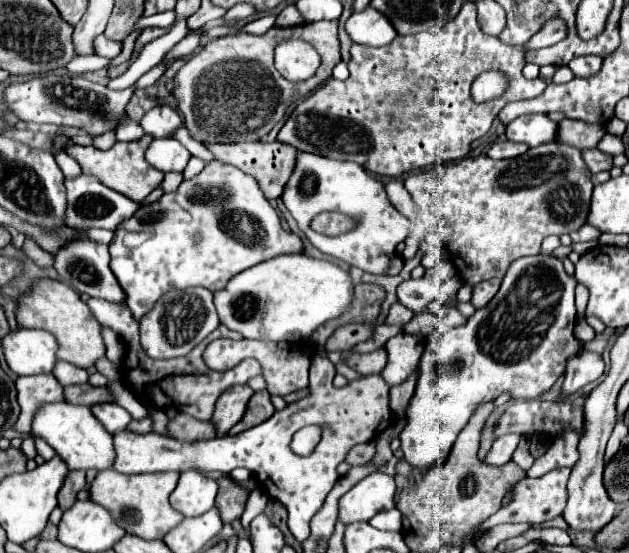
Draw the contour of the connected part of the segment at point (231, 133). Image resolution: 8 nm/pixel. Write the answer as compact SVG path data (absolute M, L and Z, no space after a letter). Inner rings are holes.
M331 20L331 22L307 22L301 26L293 26L293 28L271 28L261 36L255 34L247 34L247 32L239 32L235 36L227 36L227 38L217 38L213 42L209 42L207 46L203 46L197 54L193 54L187 64L177 72L175 82L177 82L177 92L173 92L175 100L177 100L177 108L185 118L185 126L191 132L193 138L197 138L199 142L241 142L241 140L259 140L263 134L267 134L285 114L285 110L289 108L289 104L295 104L299 98L305 98L307 92L315 90L319 84L323 84L329 76L333 66L341 60L339 54L339 38L337 38L337 28L339 22ZM289 36L299 36L305 38L307 42L311 42L319 54L321 54L321 66L317 70L317 74L311 76L309 80L303 82L291 82L285 80L273 66L273 48L277 42L289 38Z

